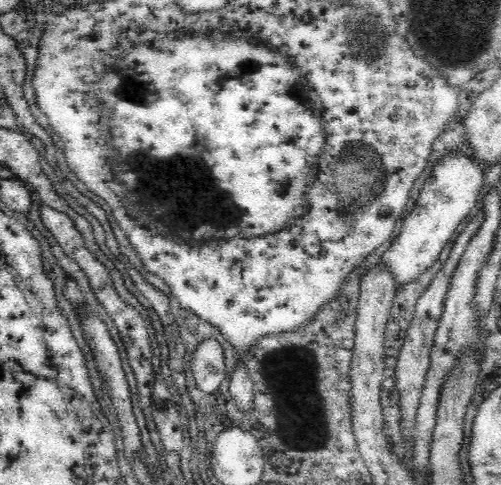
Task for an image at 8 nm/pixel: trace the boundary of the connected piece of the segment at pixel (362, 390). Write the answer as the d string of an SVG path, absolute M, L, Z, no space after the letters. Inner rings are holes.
M384 263L368 269L359 280L358 314L355 324L354 356L350 368L352 396L354 398L380 398L382 370L384 370L385 329L390 317L392 301L396 296L394 275L384 267Z

